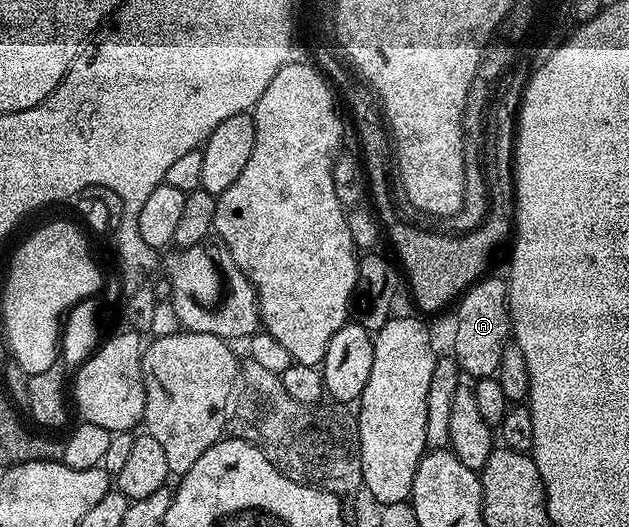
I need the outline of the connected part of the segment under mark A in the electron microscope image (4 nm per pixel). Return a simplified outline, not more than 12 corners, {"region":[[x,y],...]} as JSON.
{"region":[[504,278],[460,296],[451,354],[470,380],[494,378],[511,339]]}

